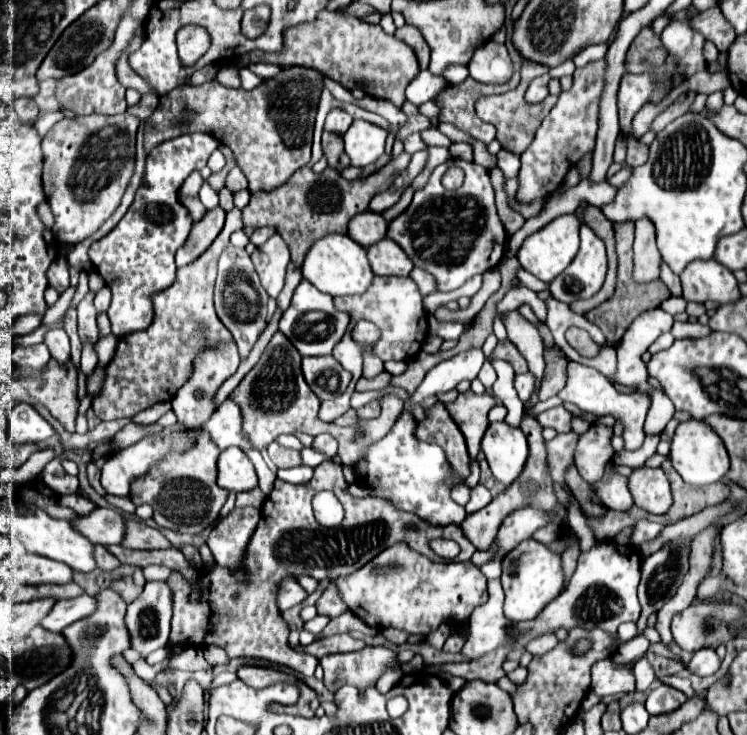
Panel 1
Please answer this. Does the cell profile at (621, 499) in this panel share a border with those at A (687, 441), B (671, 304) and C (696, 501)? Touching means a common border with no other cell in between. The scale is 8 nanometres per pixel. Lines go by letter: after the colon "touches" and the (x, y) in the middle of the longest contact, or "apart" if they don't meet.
A: apart
B: apart
C: apart

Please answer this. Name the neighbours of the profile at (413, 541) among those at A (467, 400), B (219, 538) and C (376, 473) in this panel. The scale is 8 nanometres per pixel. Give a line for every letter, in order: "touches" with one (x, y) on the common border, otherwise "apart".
A: apart
B: touches (251, 535)
C: touches (392, 504)

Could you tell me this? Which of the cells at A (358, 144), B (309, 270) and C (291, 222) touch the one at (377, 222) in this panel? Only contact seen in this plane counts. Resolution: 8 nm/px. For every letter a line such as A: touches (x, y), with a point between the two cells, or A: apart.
A: apart
B: touches (355, 241)
C: touches (352, 217)

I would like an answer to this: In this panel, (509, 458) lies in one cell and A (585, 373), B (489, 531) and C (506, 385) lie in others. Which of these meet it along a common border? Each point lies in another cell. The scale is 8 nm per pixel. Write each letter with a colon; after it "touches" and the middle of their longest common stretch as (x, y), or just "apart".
A: apart
B: touches (527, 455)
C: touches (509, 424)

